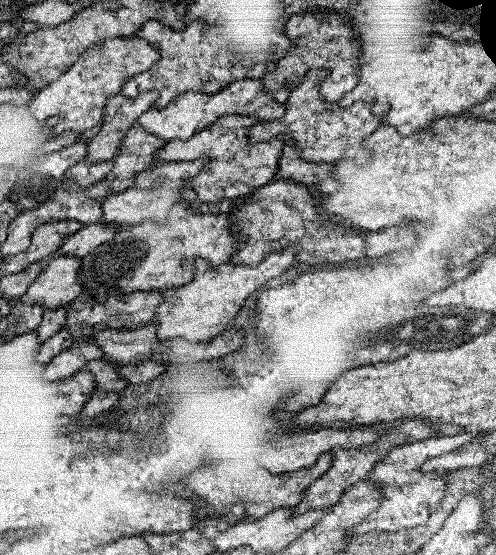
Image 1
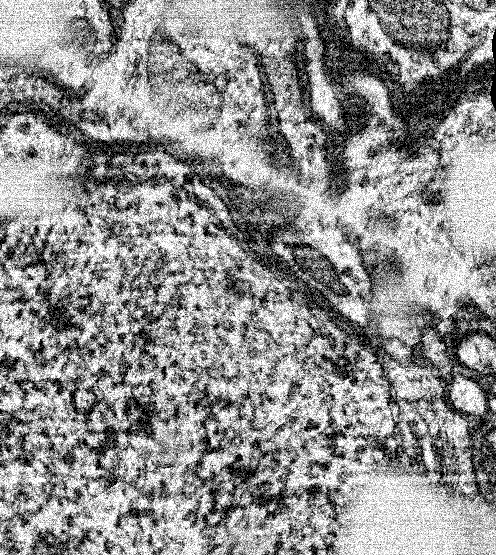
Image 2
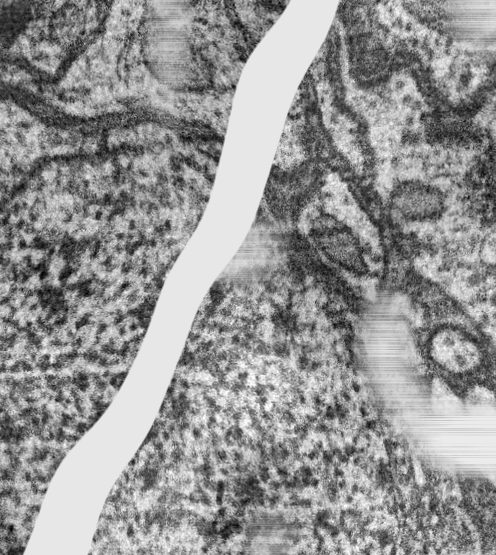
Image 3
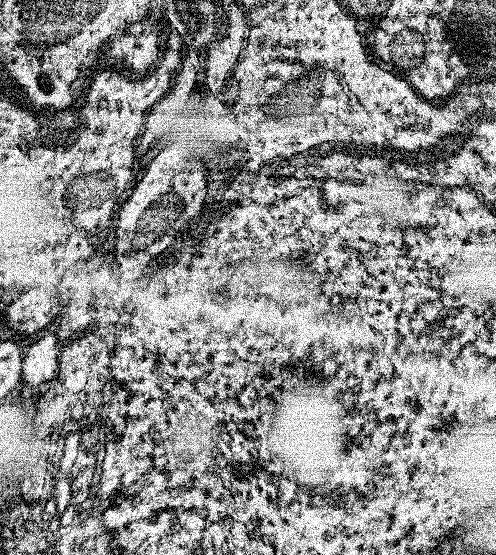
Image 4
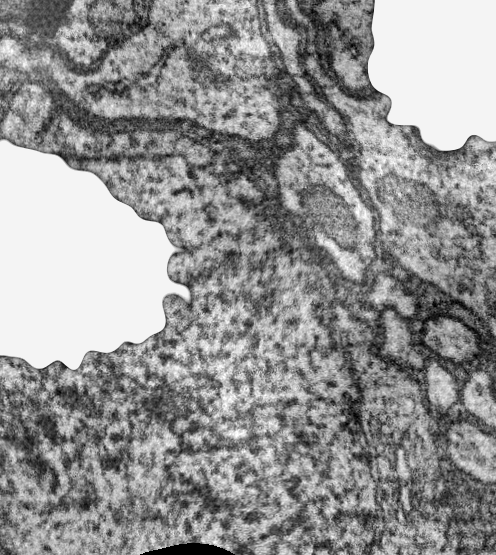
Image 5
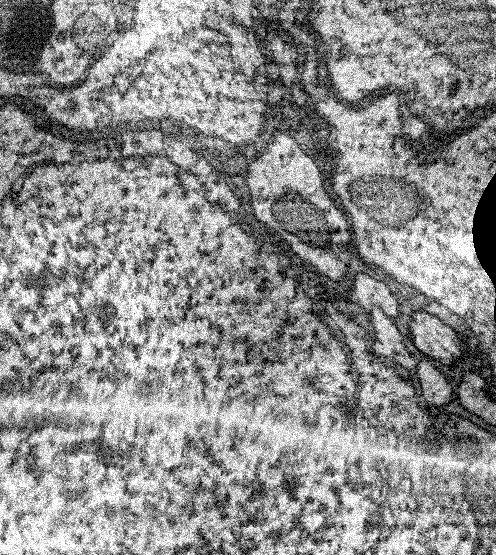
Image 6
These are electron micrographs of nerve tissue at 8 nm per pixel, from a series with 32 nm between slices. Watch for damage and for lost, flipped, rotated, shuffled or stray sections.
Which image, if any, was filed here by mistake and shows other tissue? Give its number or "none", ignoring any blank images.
1

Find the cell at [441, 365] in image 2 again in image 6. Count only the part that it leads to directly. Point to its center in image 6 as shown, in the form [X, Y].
[389, 345]

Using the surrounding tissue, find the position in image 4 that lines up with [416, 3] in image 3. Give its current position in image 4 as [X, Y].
[93, 4]

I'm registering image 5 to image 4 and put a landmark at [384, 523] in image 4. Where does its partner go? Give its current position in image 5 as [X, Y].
[86, 549]

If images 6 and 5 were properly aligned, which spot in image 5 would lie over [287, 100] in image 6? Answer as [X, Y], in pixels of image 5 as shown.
[293, 88]

